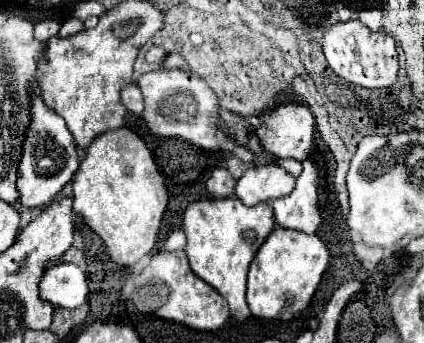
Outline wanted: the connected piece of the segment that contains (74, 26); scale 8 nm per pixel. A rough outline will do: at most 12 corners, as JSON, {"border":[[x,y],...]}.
{"border":[[70,18],[62,24],[58,36],[74,36],[84,30],[84,22]]}

